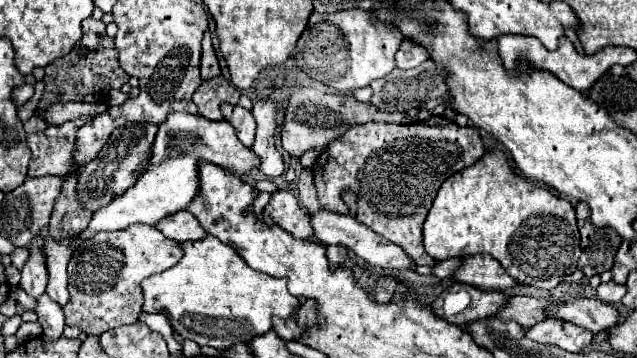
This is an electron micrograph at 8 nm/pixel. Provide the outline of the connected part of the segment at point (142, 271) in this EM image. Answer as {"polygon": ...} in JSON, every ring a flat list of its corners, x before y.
{"polygon":[[130,225,124,231,98,233,84,241,68,265,70,301,62,307,66,325,76,325,86,335,102,335,108,329,136,323,142,311,142,281,176,265,184,251,178,241,164,237,152,225]]}

